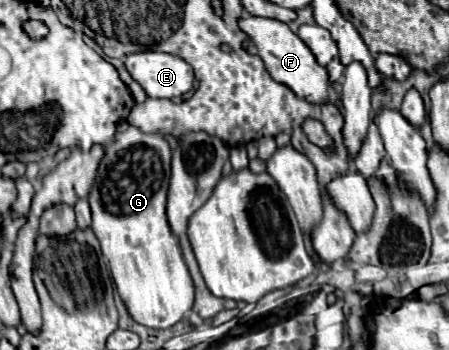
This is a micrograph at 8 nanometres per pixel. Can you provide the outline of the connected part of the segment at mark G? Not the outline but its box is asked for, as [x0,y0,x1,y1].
[88,127,194,329]

